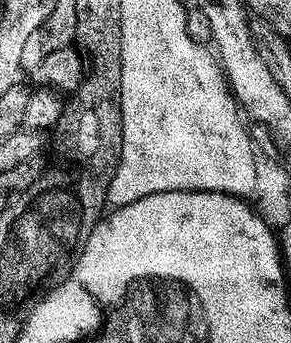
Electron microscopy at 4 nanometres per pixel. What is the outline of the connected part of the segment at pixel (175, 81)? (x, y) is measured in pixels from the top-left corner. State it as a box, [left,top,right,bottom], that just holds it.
[106,30,257,207]

